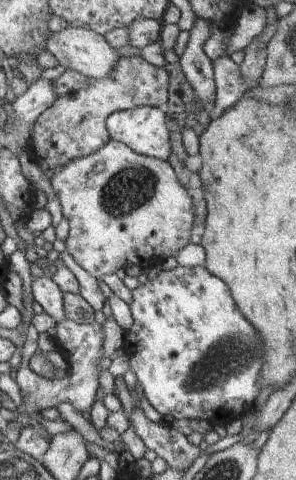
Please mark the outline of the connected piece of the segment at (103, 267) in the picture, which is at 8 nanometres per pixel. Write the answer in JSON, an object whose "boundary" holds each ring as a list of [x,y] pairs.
{"boundary":[[[110,139],[97,151],[64,163],[53,172],[50,184],[70,225],[66,251],[71,254],[77,265],[98,280],[115,274],[121,268],[139,265],[148,269],[155,263],[165,261],[190,243],[196,227],[193,198],[179,181],[168,160],[147,157],[117,140]]]}

